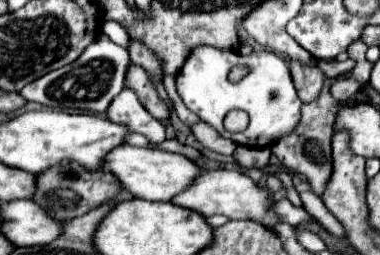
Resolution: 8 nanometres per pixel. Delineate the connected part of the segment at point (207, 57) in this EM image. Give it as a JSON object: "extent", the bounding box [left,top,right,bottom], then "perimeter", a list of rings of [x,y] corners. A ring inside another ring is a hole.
{"extent":[176,45,302,147],"perimeter":[[[210,45],[194,47],[176,75],[176,87],[182,101],[192,113],[196,113],[208,125],[212,125],[220,135],[226,135],[226,139],[234,139],[240,145],[268,147],[278,137],[290,133],[300,121],[302,101],[296,95],[288,63],[284,57],[268,49],[252,51],[250,55],[240,55],[238,51],[222,51]],[[234,65],[248,65],[250,75],[246,75],[238,83],[230,83],[228,71]],[[232,109],[242,109],[248,113],[250,125],[244,133],[228,133],[224,129],[222,121],[226,113]]]}

